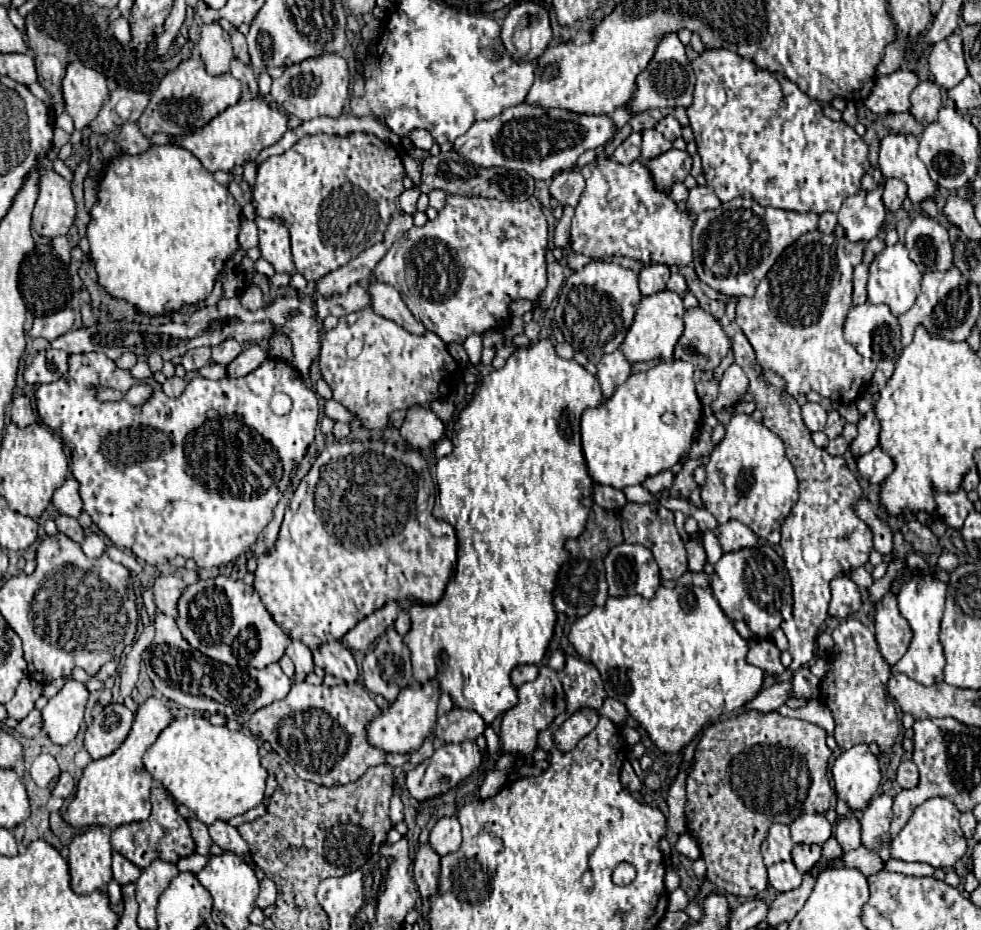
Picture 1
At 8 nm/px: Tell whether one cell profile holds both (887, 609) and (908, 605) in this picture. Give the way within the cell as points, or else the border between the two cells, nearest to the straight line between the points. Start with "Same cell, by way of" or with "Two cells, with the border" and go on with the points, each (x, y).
Two cells, with the border (891, 667), (897, 664), (900, 658), (908, 651), (913, 638), (913, 630), (910, 623), (898, 610), (896, 595)

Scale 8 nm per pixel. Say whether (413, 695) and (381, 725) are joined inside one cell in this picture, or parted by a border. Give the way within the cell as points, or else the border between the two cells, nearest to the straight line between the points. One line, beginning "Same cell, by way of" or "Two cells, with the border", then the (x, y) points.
Same cell, by way of (396, 707)

